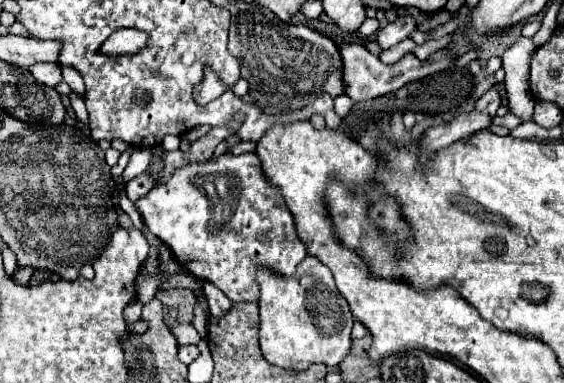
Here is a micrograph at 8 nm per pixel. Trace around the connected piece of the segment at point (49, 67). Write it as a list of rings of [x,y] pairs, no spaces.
[[[40,62],[40,64],[34,64],[30,68],[30,72],[32,72],[32,76],[38,82],[42,82],[42,84],[46,84],[50,88],[56,88],[56,84],[62,82],[62,70],[58,68],[56,62]]]

